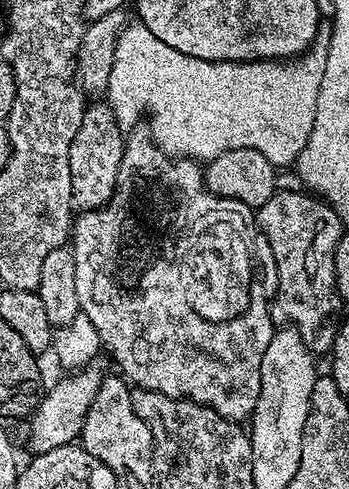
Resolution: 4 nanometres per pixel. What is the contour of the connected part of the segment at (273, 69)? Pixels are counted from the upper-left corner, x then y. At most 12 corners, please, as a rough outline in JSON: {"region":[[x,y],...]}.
{"region":[[131,21],[105,101],[174,158],[313,133],[330,26],[302,57],[214,63]]}

